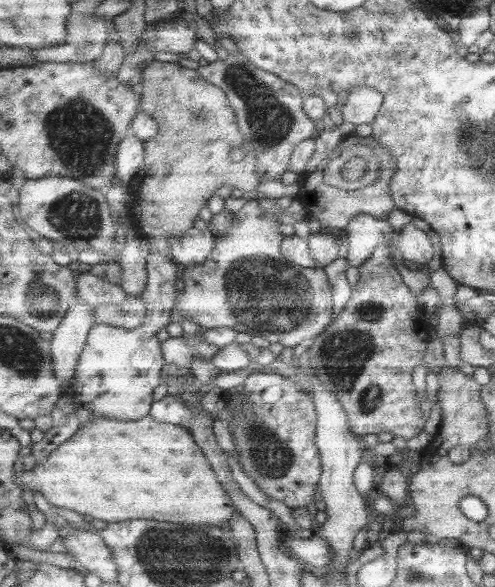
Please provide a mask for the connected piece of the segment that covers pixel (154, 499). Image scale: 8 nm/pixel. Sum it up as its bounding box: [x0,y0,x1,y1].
[16,415,238,527]

